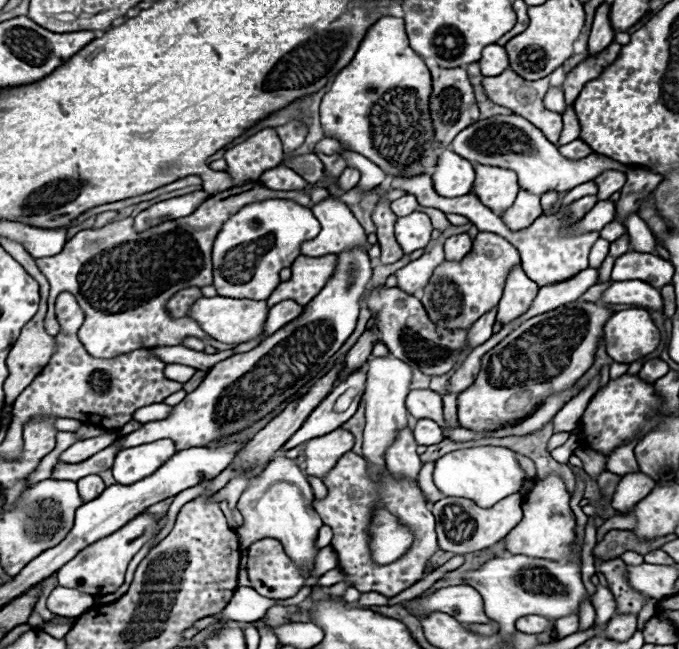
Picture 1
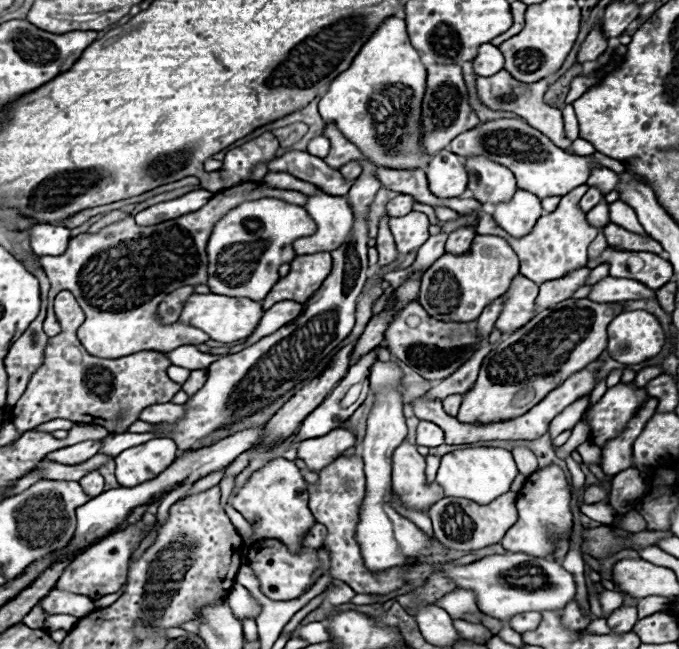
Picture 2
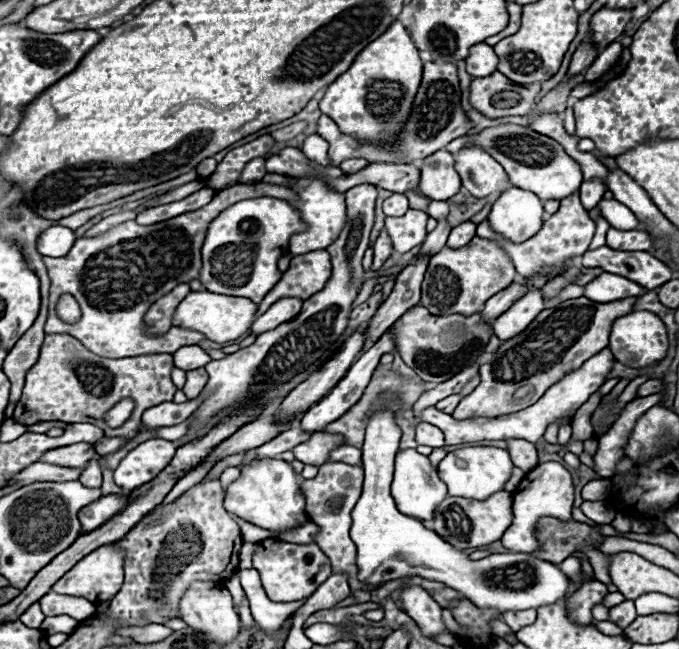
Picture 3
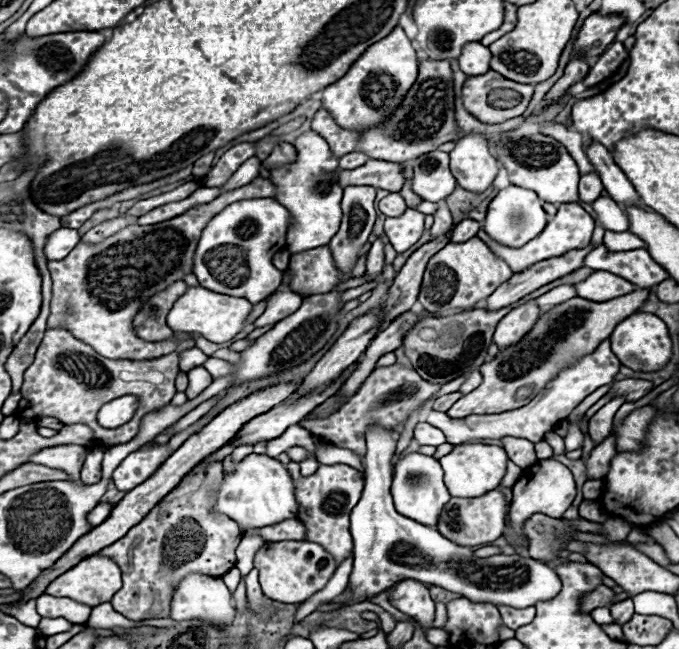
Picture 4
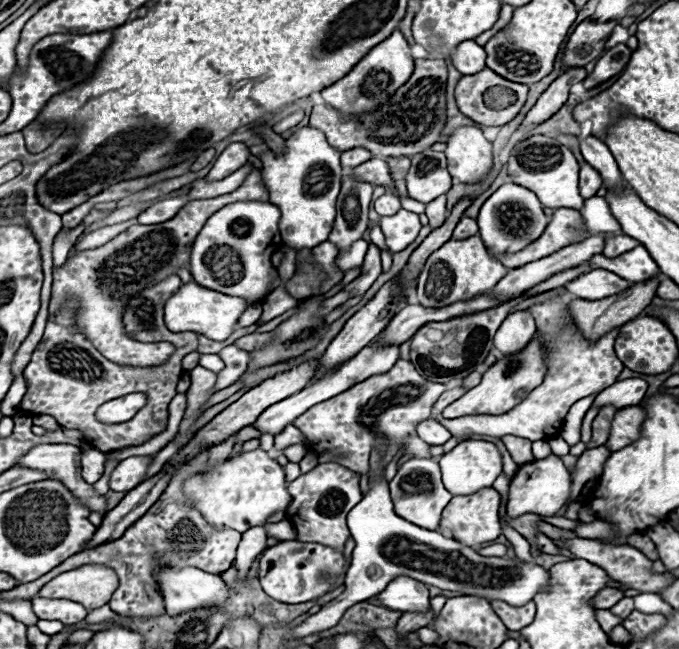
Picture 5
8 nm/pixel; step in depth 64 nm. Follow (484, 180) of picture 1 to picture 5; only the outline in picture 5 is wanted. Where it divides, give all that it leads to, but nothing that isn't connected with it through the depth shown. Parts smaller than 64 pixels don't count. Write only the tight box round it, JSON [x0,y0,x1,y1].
[446,126,492,182]

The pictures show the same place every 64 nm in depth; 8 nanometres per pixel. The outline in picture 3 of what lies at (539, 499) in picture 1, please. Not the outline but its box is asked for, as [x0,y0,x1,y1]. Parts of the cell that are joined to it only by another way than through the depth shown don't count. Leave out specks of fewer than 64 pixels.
[502,462,574,552]

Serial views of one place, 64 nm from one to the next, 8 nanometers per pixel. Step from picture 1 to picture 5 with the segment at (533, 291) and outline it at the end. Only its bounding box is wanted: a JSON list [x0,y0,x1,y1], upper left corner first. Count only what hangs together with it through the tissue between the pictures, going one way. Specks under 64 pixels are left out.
[494,312,536,356]

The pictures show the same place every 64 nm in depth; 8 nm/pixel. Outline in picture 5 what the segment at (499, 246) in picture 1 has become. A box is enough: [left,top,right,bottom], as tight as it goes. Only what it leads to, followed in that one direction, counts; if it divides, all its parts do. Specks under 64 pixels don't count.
[416,236,506,308]

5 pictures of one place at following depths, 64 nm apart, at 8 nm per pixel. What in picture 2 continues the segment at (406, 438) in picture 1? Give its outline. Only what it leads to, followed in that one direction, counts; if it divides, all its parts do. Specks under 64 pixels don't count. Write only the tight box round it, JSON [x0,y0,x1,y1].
[392,442,444,512]

